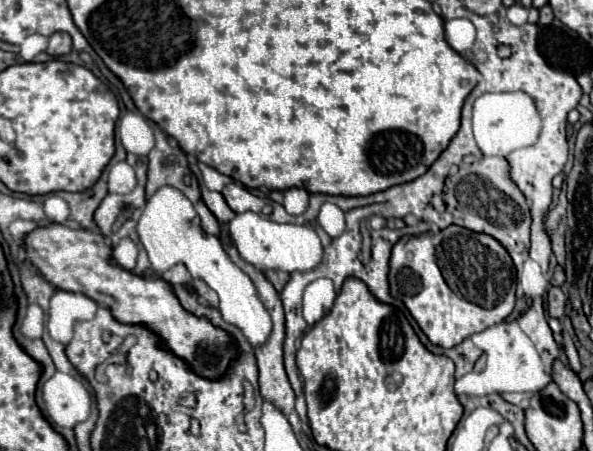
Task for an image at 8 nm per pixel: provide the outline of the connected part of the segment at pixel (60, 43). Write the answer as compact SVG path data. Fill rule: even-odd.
M68 33L50 35L50 43L48 43L48 49L46 49L48 55L60 57L60 55L66 55L70 51L72 51L72 37Z

